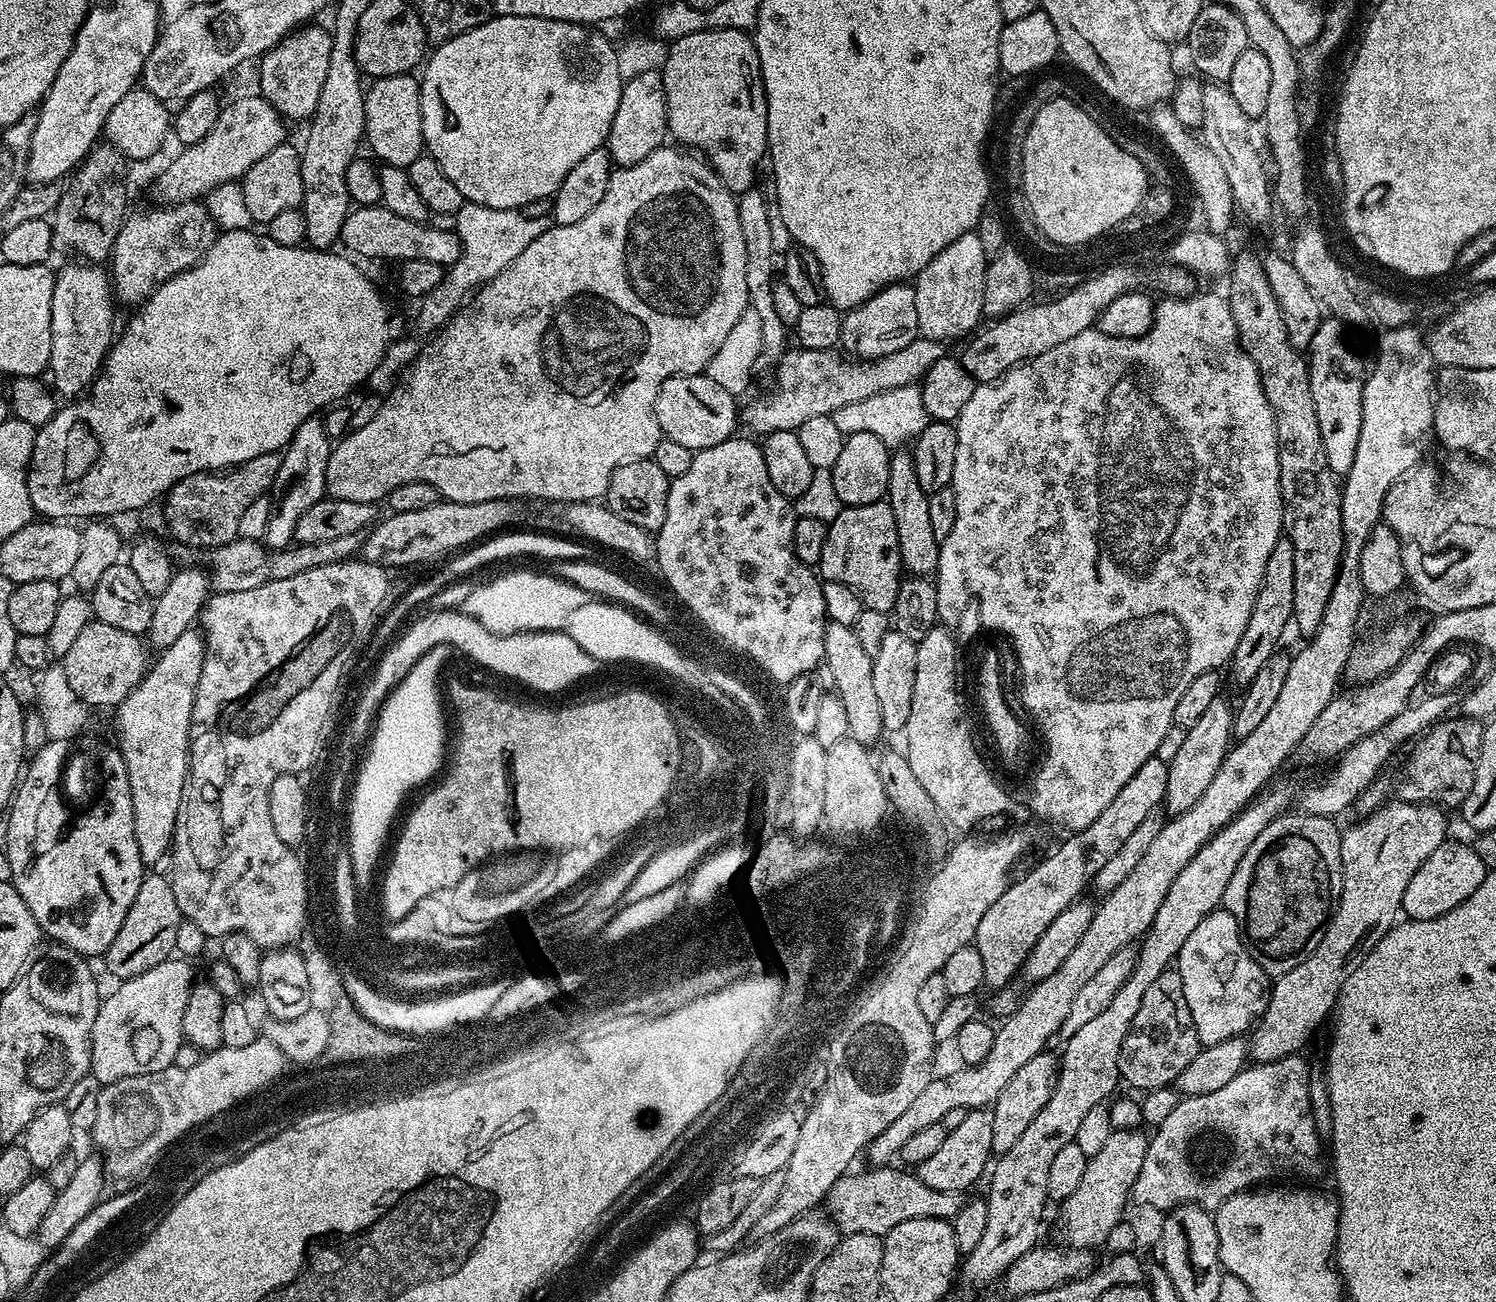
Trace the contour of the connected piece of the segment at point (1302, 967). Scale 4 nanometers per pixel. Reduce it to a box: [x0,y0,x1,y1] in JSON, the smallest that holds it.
[1248,802,1448,1064]

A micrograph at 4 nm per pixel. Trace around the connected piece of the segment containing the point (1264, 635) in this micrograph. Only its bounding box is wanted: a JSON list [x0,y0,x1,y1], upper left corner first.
[1230,538,1294,690]

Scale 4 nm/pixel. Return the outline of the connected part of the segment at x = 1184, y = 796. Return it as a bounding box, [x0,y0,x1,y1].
[1163,695,1234,814]

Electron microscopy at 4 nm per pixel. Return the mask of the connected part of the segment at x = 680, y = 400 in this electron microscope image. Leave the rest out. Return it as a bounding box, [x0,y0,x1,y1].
[656,374,738,450]

